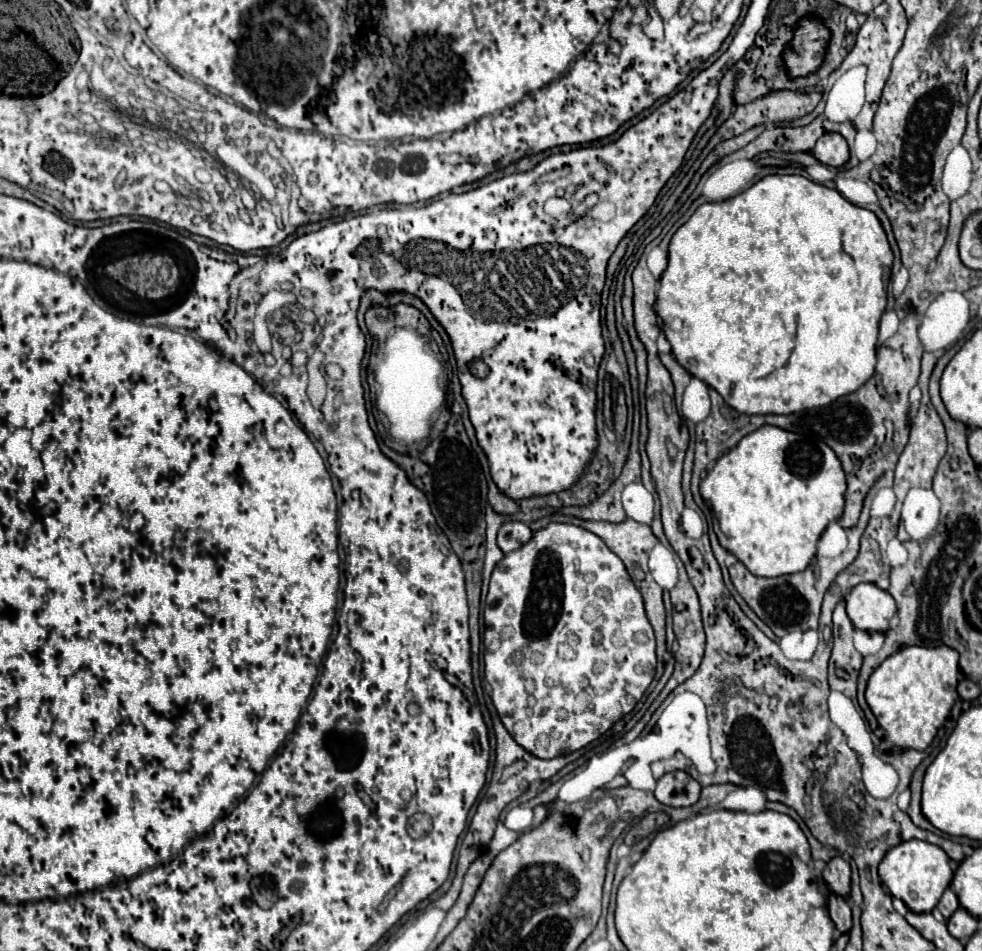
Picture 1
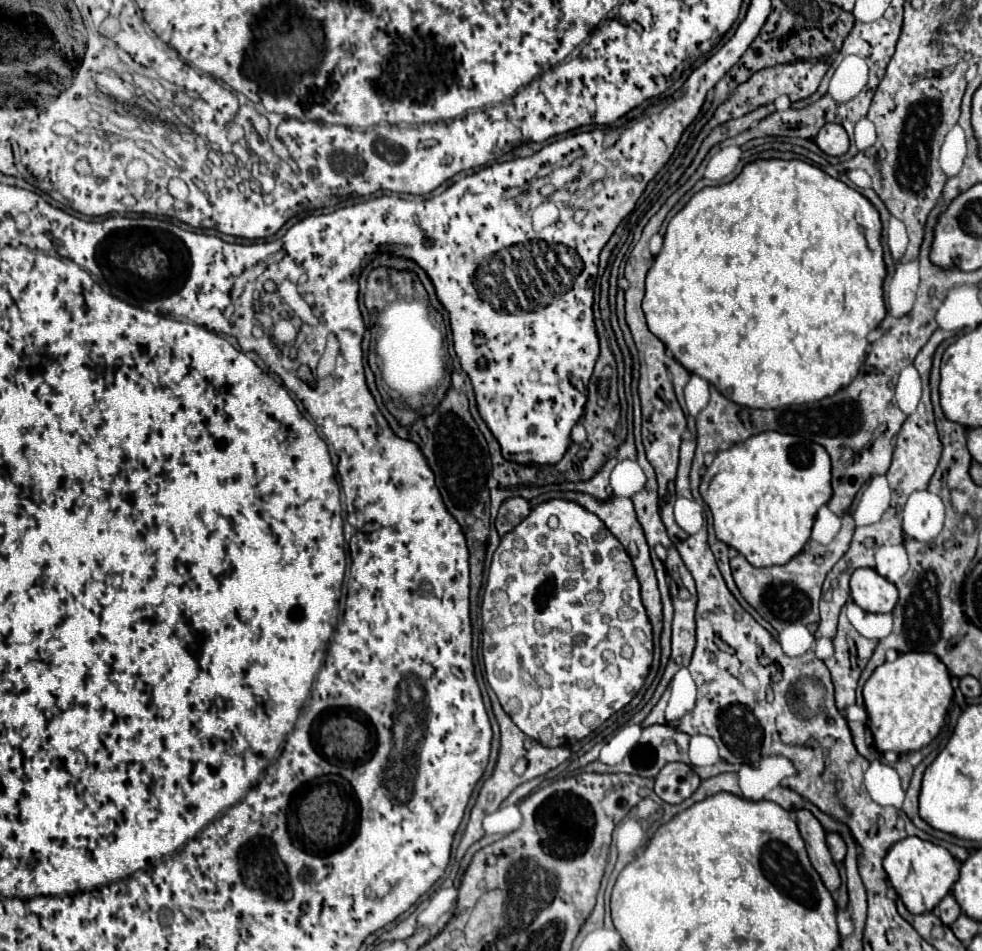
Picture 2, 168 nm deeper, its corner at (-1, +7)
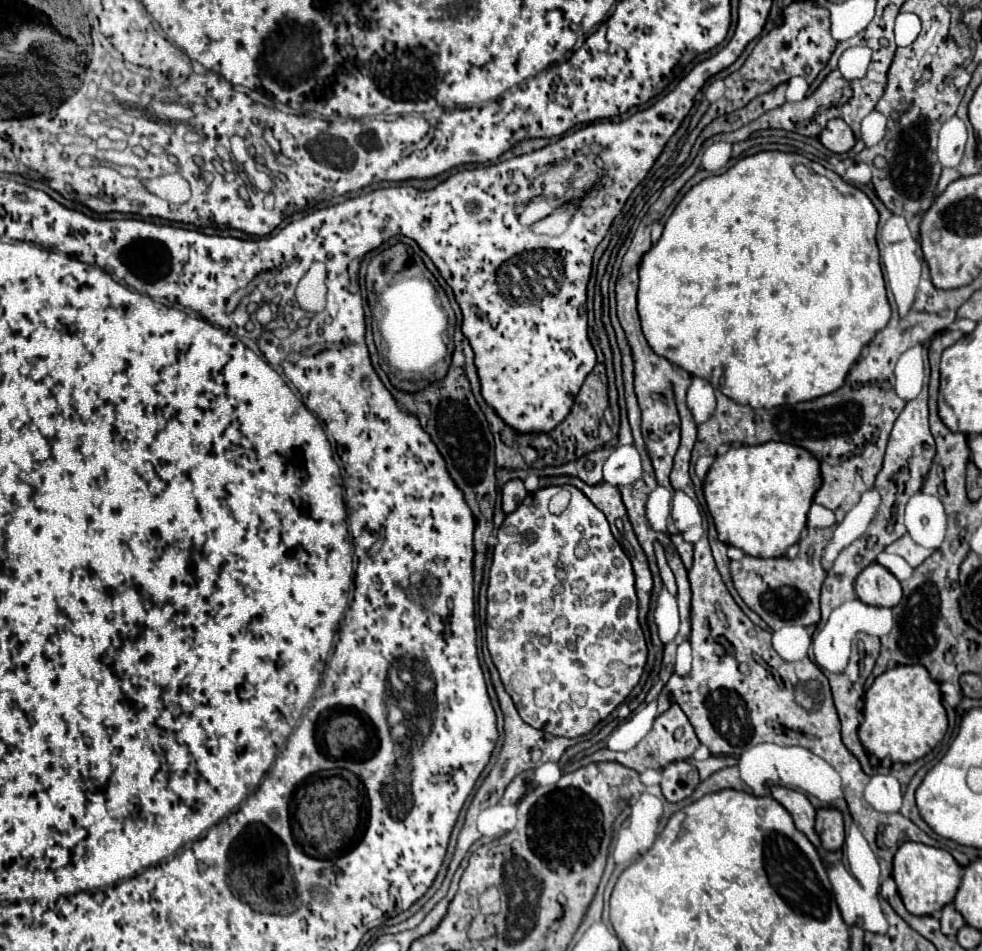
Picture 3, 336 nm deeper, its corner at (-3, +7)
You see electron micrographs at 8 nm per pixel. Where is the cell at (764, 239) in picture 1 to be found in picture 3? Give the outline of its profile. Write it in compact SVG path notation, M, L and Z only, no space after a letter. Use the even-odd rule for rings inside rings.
M763 151L751 157L739 159L723 175L707 177L697 183L675 207L665 223L661 239L645 253L639 267L639 317L643 333L651 349L669 359L673 365L685 369L687 373L709 381L717 391L729 399L749 405L752 409L771 409L777 405L793 405L801 401L811 401L827 393L837 391L851 367L857 363L863 347L875 337L879 329L889 323L891 307L885 293L885 281L879 265L877 249L877 223L879 213L871 199L857 187L845 183L837 173L825 169L823 165L797 155L781 151Z

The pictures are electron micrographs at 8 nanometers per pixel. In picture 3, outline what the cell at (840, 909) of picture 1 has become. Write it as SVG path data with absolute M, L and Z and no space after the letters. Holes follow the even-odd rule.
M773 787L771 789L771 795L773 799L777 799L793 817L795 821L795 827L807 835L807 839L815 845L815 847L821 847L821 841L819 841L819 835L815 833L815 807L809 803L809 799L801 793L801 791L795 791L795 789L789 789L789 787Z

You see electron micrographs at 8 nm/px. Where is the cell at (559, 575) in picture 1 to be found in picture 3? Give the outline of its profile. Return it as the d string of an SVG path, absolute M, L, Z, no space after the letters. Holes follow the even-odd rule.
M567 485L569 493L571 493L571 501L567 505L567 509L561 515L551 515L549 513L549 499L559 491L561 487L545 487L545 489L537 489L535 493L529 493L525 497L525 501L517 507L517 511L513 511L511 515L505 517L501 529L499 529L499 543L495 545L495 553L493 553L493 565L491 565L491 573L489 573L489 589L487 589L487 647L493 659L493 665L499 671L501 683L507 689L507 693L511 695L521 719L535 727L535 729L543 729L545 733L551 733L555 737L581 737L585 733L589 733L597 723L601 723L603 719L607 719L611 715L611 711L625 701L625 697L633 691L633 687L639 683L645 663L647 663L647 643L645 643L645 635L643 629L639 625L639 609L637 609L637 595L635 595L635 573L631 567L629 557L625 555L625 551L621 549L621 545L615 541L609 523L605 519L605 515L575 487Z

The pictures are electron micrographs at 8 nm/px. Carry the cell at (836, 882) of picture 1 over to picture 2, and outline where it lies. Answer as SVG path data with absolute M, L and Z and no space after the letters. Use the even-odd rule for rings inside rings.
M827 833L827 847L829 847L831 855L833 855L833 861L841 863L843 857L845 857L845 841L841 839L841 835Z

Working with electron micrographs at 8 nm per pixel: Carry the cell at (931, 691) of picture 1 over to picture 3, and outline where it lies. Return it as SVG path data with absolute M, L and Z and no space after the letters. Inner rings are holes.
M895 665L881 673L873 685L865 693L865 709L863 709L863 723L859 725L859 739L865 751L877 755L879 759L891 757L893 761L911 763L927 755L945 735L947 731L947 713L943 707L943 695L939 683L923 669L923 665Z

